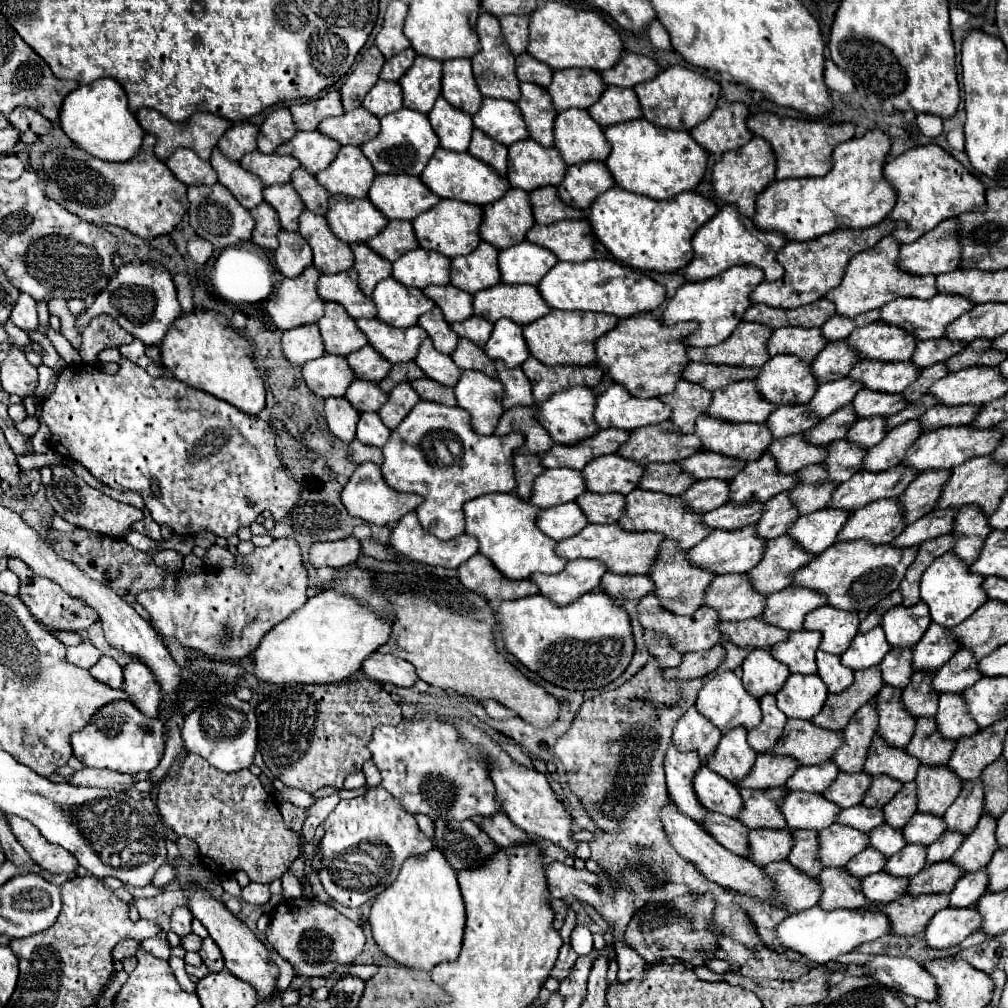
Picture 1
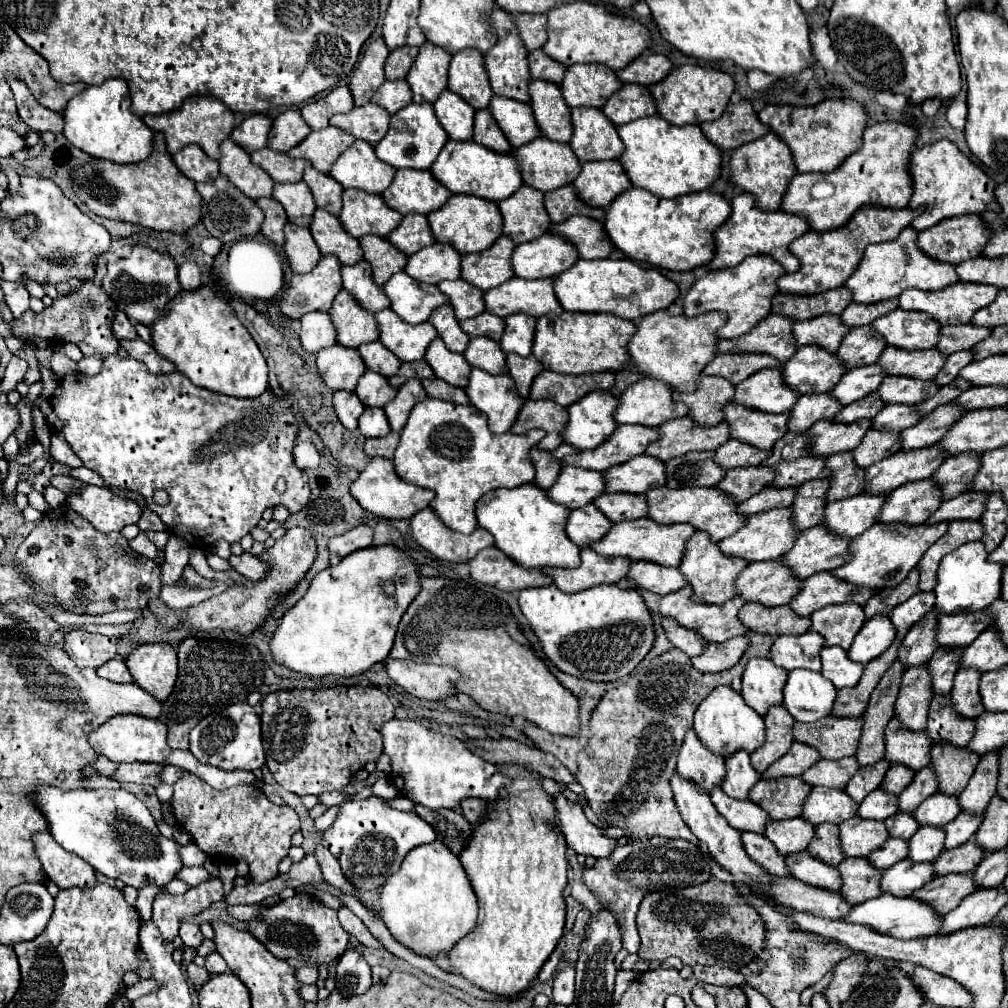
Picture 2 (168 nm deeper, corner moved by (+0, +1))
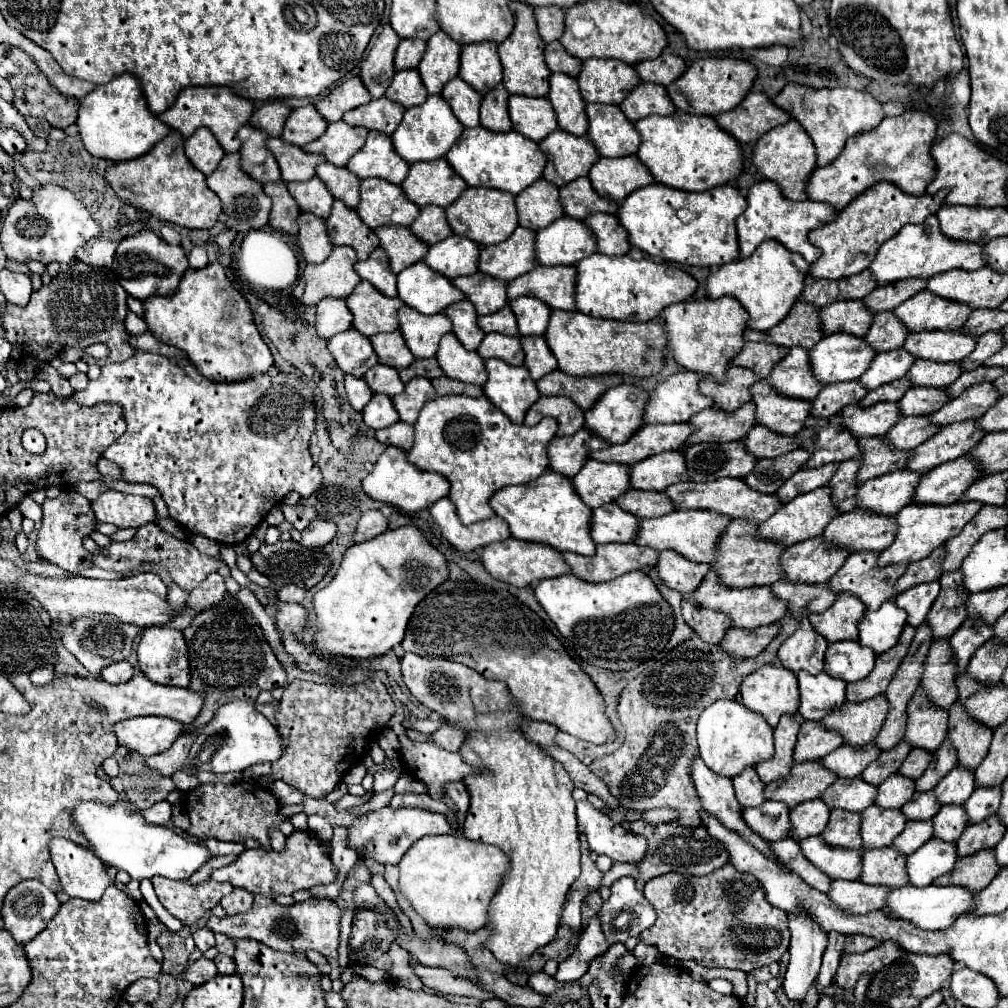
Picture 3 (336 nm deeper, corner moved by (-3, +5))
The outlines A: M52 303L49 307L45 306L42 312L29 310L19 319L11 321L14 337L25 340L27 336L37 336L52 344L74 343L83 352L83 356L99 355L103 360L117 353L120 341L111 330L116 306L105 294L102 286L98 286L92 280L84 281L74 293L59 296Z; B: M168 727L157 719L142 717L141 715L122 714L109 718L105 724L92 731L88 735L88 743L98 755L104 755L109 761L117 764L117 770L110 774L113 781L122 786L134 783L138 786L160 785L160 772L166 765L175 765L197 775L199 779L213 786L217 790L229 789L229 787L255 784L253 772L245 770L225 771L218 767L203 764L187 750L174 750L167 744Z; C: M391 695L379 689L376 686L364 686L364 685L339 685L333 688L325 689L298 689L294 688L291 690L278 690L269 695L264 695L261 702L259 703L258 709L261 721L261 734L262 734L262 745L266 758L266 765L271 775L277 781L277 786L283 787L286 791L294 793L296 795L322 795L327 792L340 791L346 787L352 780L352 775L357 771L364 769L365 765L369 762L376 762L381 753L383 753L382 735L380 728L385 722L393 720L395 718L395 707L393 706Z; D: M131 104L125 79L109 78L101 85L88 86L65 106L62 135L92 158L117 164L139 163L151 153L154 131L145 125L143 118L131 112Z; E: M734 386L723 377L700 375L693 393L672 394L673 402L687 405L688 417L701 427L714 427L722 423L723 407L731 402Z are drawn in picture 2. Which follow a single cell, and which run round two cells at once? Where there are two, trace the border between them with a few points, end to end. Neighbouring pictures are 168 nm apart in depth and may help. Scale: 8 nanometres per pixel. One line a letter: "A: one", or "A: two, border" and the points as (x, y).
A: one
B: two, border (117, 764), (137, 761), (157, 762), (163, 766)
C: one
D: one
E: one

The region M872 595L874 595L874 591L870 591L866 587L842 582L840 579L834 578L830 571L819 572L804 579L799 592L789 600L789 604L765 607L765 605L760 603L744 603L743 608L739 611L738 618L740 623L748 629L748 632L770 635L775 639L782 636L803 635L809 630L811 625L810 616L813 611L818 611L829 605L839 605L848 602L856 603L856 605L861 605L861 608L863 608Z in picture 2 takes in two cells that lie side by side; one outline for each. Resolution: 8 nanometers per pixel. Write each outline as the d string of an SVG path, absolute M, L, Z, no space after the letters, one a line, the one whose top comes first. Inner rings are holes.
M825 571L804 579L799 592L789 600L789 608L794 614L807 617L829 605L852 602L863 608L872 595L874 591L842 582Z
M744 603L738 618L748 632L770 635L775 639L803 635L811 625L810 616L801 617L794 614L789 604L765 607L760 603Z

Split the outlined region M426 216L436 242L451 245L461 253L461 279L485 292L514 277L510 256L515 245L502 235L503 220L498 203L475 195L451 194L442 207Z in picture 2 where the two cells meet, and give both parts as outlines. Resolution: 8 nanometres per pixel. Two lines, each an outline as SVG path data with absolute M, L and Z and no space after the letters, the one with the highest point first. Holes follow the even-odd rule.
M451 194L437 211L426 215L436 242L446 243L461 255L479 253L497 241L502 234L502 217L498 203L469 194Z
M505 235L479 253L462 255L460 278L481 291L488 291L514 277L510 256L515 245Z

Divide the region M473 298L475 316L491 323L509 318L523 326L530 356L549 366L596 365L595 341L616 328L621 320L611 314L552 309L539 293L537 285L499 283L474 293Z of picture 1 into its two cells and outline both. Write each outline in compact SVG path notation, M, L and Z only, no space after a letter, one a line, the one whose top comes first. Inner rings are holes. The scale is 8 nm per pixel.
M499 283L474 293L473 298L474 315L491 323L509 318L524 327L552 312L537 285Z
M552 309L552 312L523 328L530 356L549 366L596 365L595 341L617 327L621 319L611 314Z

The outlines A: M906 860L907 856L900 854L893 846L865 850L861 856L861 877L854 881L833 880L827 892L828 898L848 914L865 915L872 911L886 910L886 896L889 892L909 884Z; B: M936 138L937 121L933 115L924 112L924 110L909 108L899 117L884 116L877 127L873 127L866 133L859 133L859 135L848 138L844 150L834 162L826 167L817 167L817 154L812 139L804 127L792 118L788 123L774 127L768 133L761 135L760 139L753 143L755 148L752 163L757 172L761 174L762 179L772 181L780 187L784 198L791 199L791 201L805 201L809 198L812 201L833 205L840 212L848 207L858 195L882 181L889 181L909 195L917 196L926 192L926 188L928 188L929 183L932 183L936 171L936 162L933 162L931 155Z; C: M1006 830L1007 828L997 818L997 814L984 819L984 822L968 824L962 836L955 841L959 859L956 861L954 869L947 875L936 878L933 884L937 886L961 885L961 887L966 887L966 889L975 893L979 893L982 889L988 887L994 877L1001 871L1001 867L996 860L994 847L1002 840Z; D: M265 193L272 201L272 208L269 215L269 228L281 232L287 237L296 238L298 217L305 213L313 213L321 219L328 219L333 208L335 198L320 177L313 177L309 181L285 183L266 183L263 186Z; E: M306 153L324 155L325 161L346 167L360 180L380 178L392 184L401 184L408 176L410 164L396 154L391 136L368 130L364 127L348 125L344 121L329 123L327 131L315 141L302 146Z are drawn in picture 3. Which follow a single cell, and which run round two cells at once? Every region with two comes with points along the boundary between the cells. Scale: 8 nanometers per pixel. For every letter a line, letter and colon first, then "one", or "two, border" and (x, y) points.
A: two, border (859, 878), (869, 885), (885, 885), (892, 888)
B: two, border (817, 167), (811, 173), (806, 183), (805, 191), (809, 197)
C: two, border (993, 850), (980, 849), (975, 853), (959, 858)
D: two, border (287, 183), (286, 188), (289, 194), (303, 211)
E: two, border (369, 130), (363, 144), (345, 166)

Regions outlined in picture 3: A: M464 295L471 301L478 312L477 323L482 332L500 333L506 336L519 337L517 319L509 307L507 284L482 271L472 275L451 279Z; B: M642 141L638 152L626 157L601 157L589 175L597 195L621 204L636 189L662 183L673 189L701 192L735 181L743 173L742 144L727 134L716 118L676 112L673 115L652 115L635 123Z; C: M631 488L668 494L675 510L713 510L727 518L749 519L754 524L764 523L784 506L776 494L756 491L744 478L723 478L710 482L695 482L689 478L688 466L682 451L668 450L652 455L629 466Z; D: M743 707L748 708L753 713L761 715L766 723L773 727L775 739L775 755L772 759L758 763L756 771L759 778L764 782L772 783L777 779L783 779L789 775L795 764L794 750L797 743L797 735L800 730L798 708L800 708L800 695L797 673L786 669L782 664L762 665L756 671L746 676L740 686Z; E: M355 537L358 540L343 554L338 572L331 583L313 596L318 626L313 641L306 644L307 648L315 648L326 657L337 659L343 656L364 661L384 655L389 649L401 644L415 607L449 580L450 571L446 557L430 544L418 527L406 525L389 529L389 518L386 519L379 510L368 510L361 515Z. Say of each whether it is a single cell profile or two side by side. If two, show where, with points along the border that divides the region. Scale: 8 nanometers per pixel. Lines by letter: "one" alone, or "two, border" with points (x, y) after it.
A: two, border (508, 305), (506, 304), (496, 312), (479, 316)
B: two, border (635, 153), (636, 157), (648, 169), (655, 182)
C: two, border (690, 479), (671, 484), (665, 492)
D: two, border (797, 716), (794, 714), (784, 714), (777, 722), (775, 729)
E: two, border (388, 528), (369, 539), (357, 540)

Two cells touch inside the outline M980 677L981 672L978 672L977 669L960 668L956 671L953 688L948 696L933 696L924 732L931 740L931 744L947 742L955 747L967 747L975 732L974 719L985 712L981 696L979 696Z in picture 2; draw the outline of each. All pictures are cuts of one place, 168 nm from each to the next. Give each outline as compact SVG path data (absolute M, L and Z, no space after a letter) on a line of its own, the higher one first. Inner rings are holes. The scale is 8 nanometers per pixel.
M960 668L956 671L953 688L948 696L953 710L963 719L974 720L985 712L979 696L980 677L981 672L977 669Z
M933 696L925 732L931 744L947 742L966 748L975 732L975 721L963 719L953 710L949 696Z

